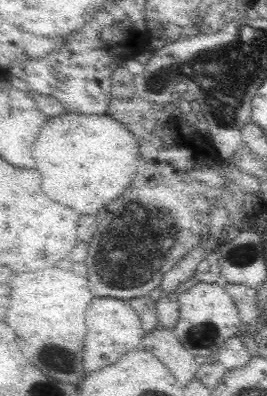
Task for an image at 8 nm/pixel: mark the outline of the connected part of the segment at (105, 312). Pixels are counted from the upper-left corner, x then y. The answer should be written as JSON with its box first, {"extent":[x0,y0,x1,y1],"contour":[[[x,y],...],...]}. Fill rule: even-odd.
{"extent":[84,297,146,375],"contour":[[[96,297],[88,305],[86,325],[88,325],[88,335],[84,339],[84,371],[86,371],[86,375],[102,369],[106,365],[116,363],[124,353],[138,349],[146,334],[142,329],[142,322],[140,322],[136,310],[129,302],[112,299],[112,297]]]}

